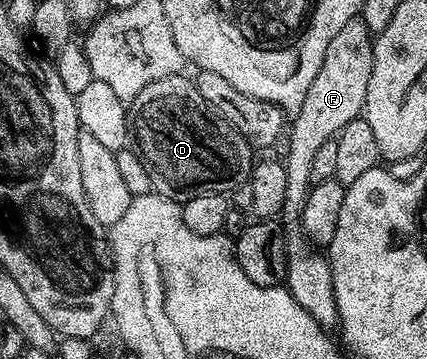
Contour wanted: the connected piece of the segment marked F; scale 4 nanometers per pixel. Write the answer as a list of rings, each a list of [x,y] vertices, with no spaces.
[[[357,16],[352,18],[338,33],[334,36],[334,40],[330,40],[330,44],[326,48],[326,56],[322,60],[322,68],[318,68],[318,76],[314,76],[314,84],[310,84],[310,92],[306,92],[306,96],[302,100],[299,110],[295,111],[293,120],[290,122],[290,129],[286,134],[286,142],[288,138],[288,158],[283,159],[284,167],[286,168],[286,200],[282,211],[282,222],[285,235],[288,239],[288,276],[286,279],[286,288],[294,296],[294,300],[298,300],[298,304],[302,304],[302,308],[306,308],[306,312],[310,312],[310,316],[314,316],[314,320],[318,320],[318,324],[325,328],[332,328],[339,323],[338,304],[334,300],[334,280],[332,279],[332,269],[328,263],[327,257],[310,241],[307,234],[304,232],[302,219],[304,216],[304,208],[308,205],[308,192],[312,189],[314,181],[312,177],[312,165],[314,164],[314,156],[318,156],[318,148],[322,148],[322,144],[333,141],[334,136],[339,135],[340,131],[346,128],[346,124],[350,124],[350,120],[361,117],[364,109],[364,101],[366,100],[366,84],[370,84],[370,72],[372,71],[372,44],[374,41],[373,31],[368,31],[368,26],[363,22],[363,17]]]

